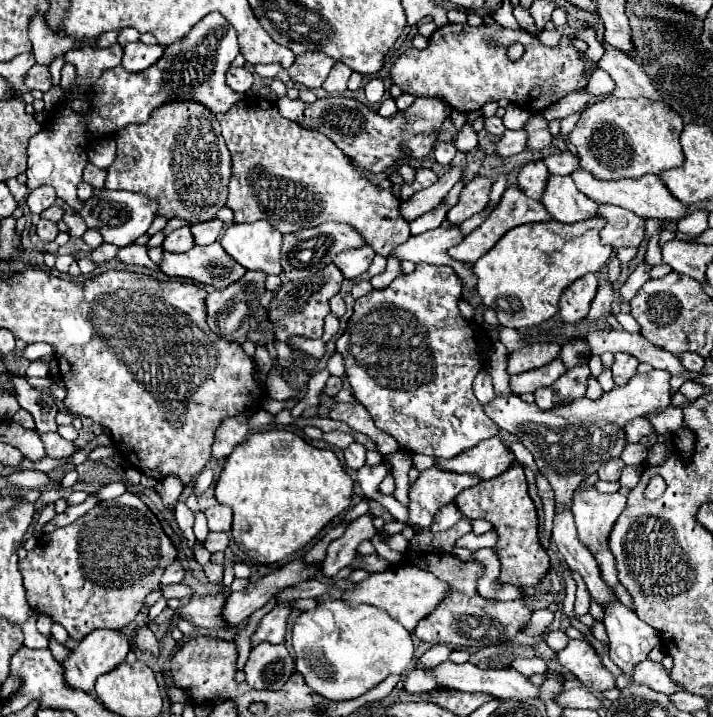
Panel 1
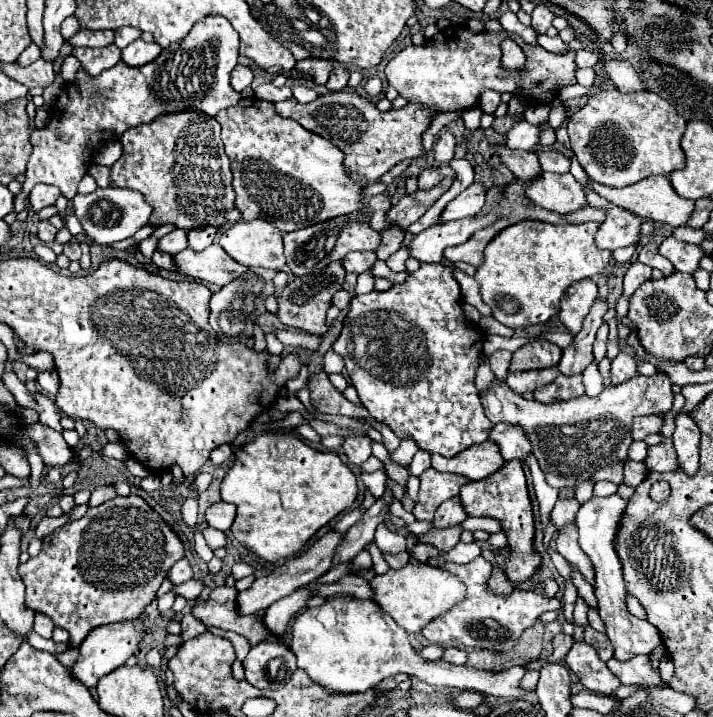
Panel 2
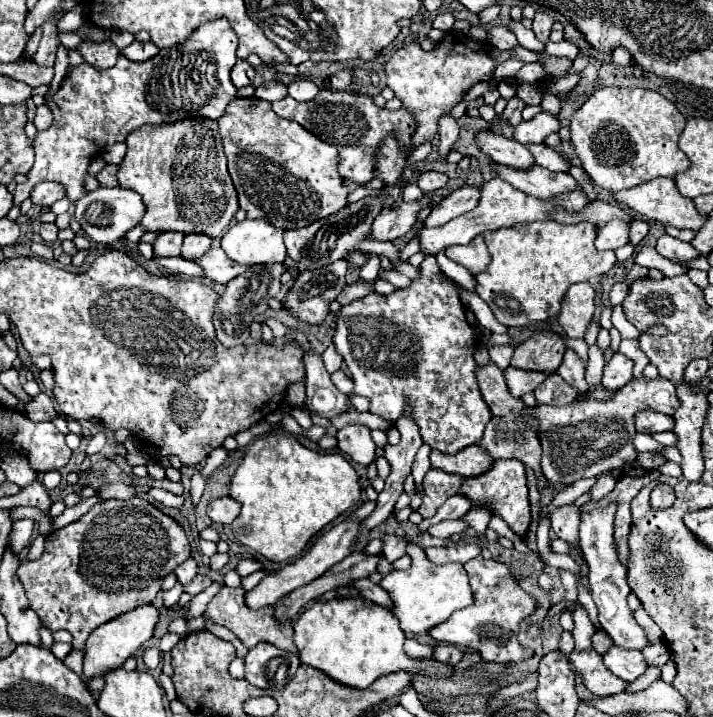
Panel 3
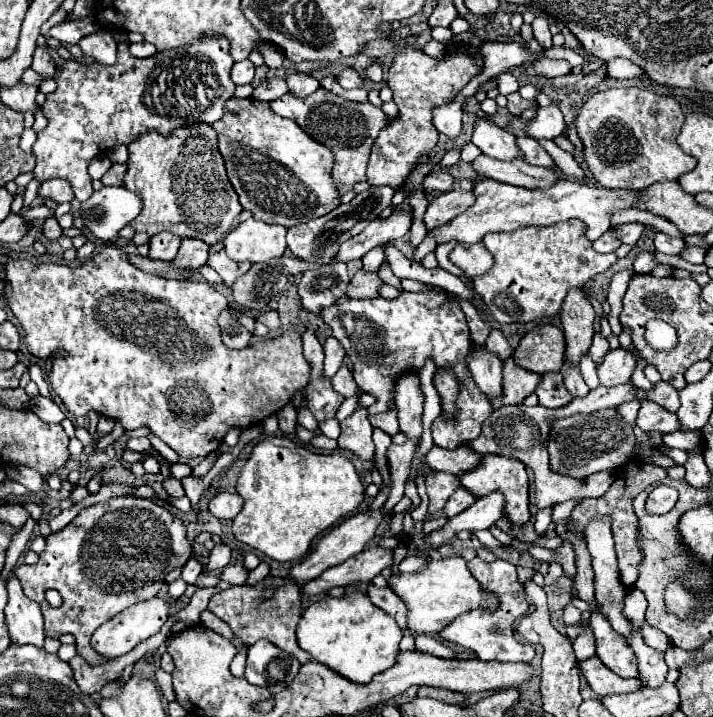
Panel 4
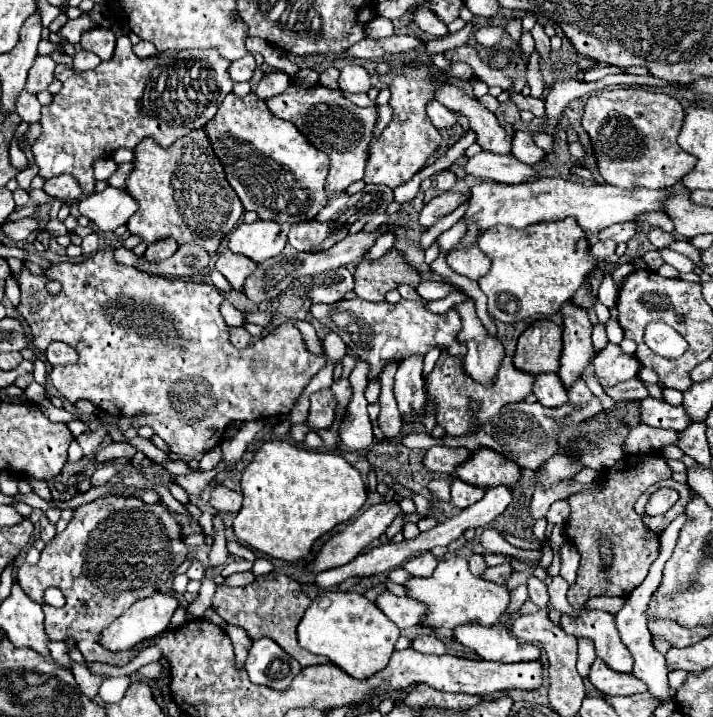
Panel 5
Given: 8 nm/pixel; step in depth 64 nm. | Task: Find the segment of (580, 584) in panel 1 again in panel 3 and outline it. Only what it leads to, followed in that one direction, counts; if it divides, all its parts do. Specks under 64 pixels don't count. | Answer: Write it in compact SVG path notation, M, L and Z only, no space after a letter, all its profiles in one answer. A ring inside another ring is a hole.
M580 604L574 614L574 630L572 630L572 638L576 642L576 650L588 650L592 648L592 634L596 632L596 628L592 626L592 622L588 620L588 614L586 614L586 608Z

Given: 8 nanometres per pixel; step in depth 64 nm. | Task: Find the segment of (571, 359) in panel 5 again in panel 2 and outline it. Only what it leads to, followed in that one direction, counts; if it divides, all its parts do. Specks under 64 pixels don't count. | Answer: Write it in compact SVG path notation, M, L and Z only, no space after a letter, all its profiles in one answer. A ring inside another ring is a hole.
M590 278L574 282L564 292L560 300L560 320L572 334L580 332L582 322L590 312L590 306L596 300L596 296L598 296L598 288L596 288L596 282Z

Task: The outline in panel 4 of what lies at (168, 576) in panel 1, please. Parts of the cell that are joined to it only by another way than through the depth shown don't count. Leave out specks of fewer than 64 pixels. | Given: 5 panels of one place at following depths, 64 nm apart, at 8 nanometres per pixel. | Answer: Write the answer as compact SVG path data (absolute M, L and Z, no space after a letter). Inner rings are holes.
M191 558L186 562L186 564L184 564L180 578L184 578L184 582L186 582L186 584L194 584L194 582L196 582L196 578L200 576L200 572L202 572L200 562Z

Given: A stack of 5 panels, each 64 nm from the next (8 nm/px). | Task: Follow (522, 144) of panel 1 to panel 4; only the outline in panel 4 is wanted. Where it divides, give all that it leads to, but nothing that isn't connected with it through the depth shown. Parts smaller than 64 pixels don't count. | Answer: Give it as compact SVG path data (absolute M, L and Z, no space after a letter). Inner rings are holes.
M550 104L548 108L540 108L536 116L524 126L524 134L542 140L542 138L554 138L560 136L564 130L564 118L562 112L558 110L558 104Z

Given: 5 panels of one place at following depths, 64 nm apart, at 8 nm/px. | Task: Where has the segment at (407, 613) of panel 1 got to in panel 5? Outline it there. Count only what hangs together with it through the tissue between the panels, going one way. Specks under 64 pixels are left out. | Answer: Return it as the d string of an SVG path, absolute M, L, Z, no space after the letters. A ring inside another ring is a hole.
M448 556L438 562L432 576L426 578L408 578L402 584L410 598L418 600L426 606L426 612L422 616L420 626L426 628L454 628L466 622L478 622L478 624L494 624L502 612L506 612L508 606L508 590L506 586L498 586L494 582L486 582L478 576L474 576L468 568L466 558L462 556Z

